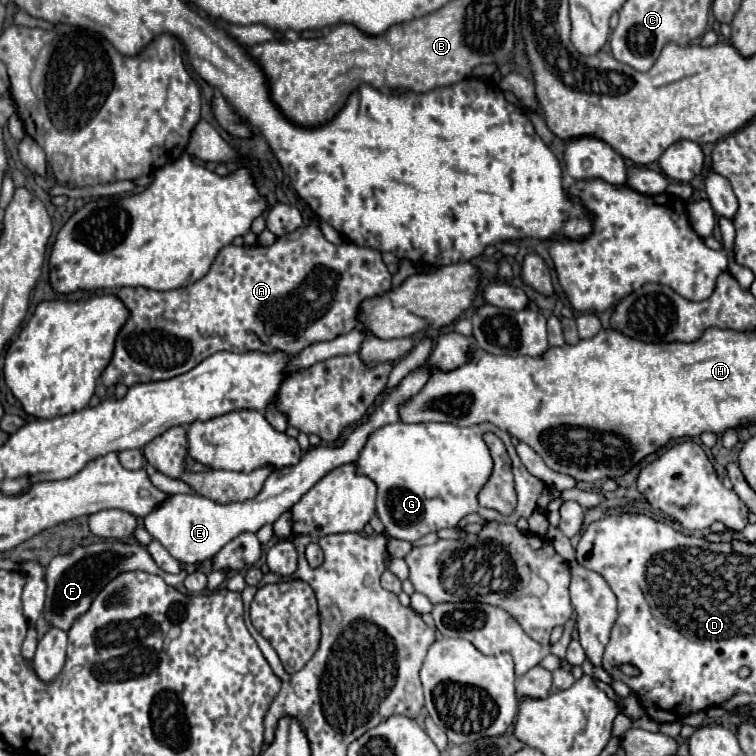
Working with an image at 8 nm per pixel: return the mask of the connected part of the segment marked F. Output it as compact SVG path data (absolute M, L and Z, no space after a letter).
M102 540L102 542L92 542L88 546L76 546L68 554L54 556L52 562L44 570L44 582L46 582L46 604L44 604L44 620L50 626L56 626L64 632L70 630L72 622L80 618L82 614L88 612L88 606L94 602L96 594L118 574L122 572L132 572L132 570L144 570L150 574L158 574L166 580L166 584L176 587L184 578L186 572L180 574L168 574L156 566L148 550L138 544L138 542L124 542L124 540Z

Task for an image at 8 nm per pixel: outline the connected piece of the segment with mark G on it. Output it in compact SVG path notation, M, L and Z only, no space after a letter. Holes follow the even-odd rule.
M434 422L388 424L368 438L358 458L358 472L372 478L378 486L376 508L388 536L408 542L416 542L418 538L442 528L456 528L456 524L472 512L480 514L486 522L516 524L522 516L528 518L536 510L538 496L546 490L546 484L532 476L520 462L510 442L510 434L494 424L474 424L466 428ZM486 432L494 432L498 438L502 438L512 458L518 490L518 506L512 516L502 516L478 504L478 492L492 474L492 456L484 442Z

